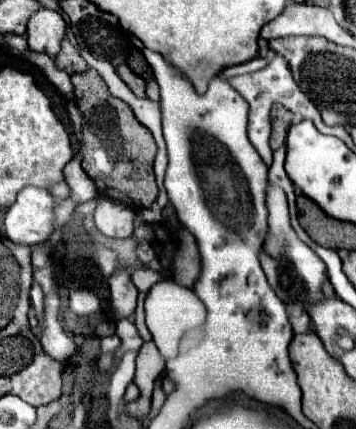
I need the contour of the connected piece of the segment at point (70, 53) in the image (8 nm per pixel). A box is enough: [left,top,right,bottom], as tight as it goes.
[55,38,87,74]

